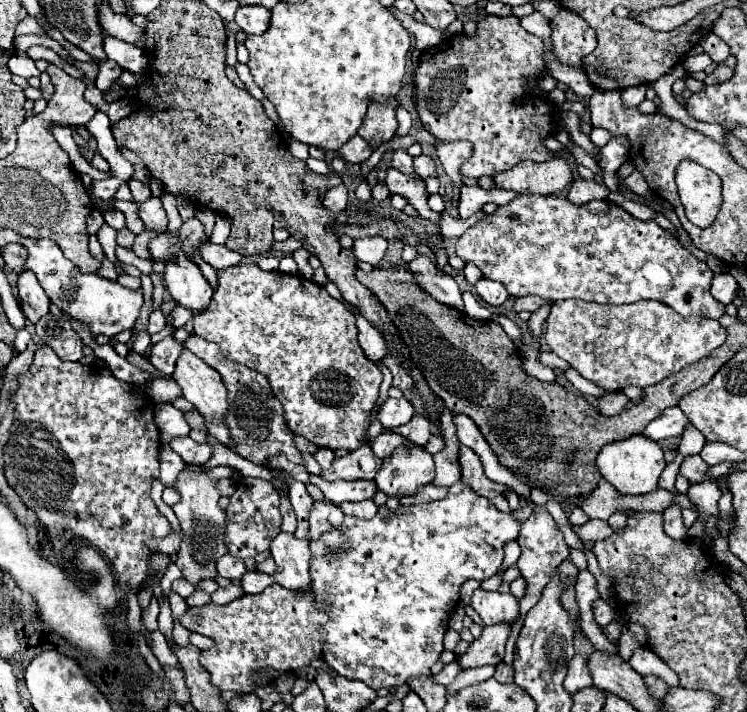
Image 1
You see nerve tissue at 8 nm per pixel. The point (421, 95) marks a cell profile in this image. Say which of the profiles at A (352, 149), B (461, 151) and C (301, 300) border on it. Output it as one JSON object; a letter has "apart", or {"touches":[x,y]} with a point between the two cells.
{"A":"apart","B":{"touches":[460,139]},"C":"apart"}

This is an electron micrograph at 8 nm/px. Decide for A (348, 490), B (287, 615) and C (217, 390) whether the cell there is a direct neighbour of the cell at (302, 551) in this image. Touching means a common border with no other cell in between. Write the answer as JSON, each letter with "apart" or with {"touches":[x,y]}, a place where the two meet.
{"A":"apart","B":{"touches":[291,589]},"C":"apart"}

